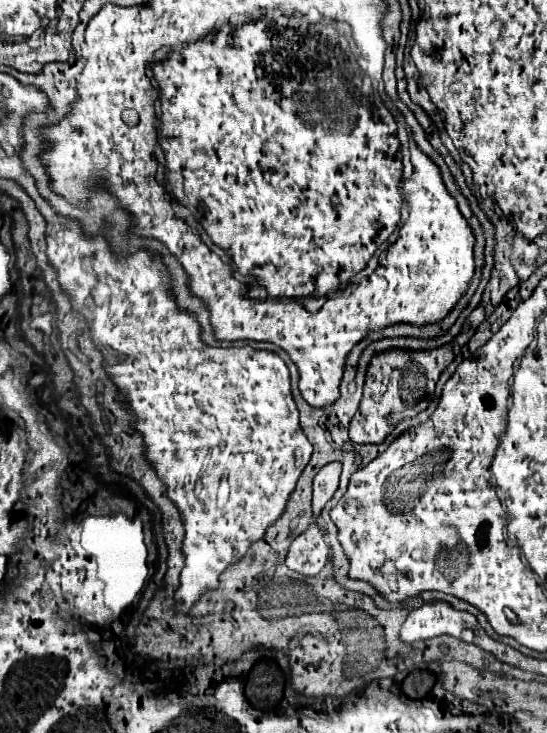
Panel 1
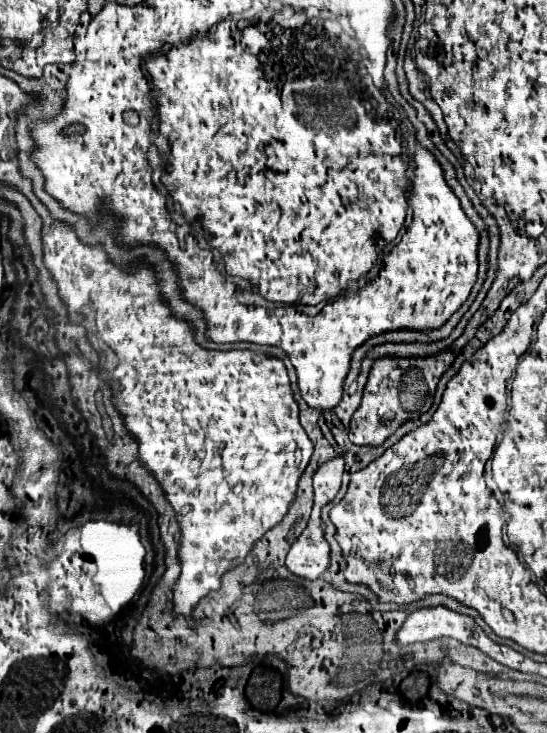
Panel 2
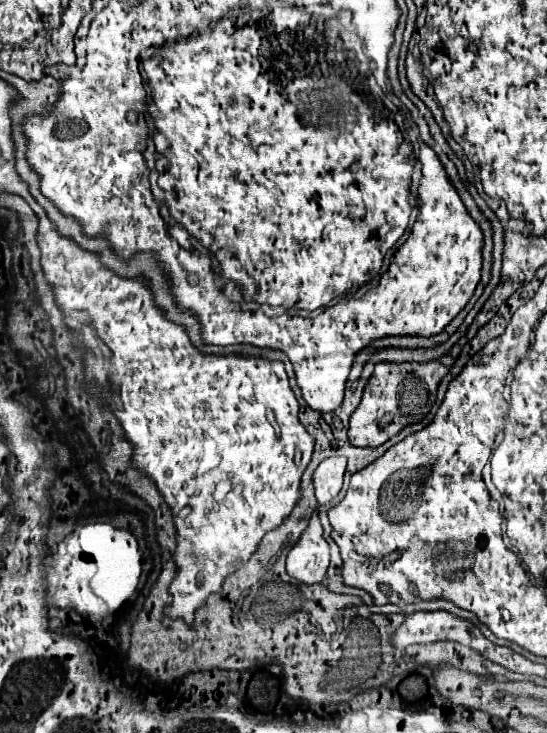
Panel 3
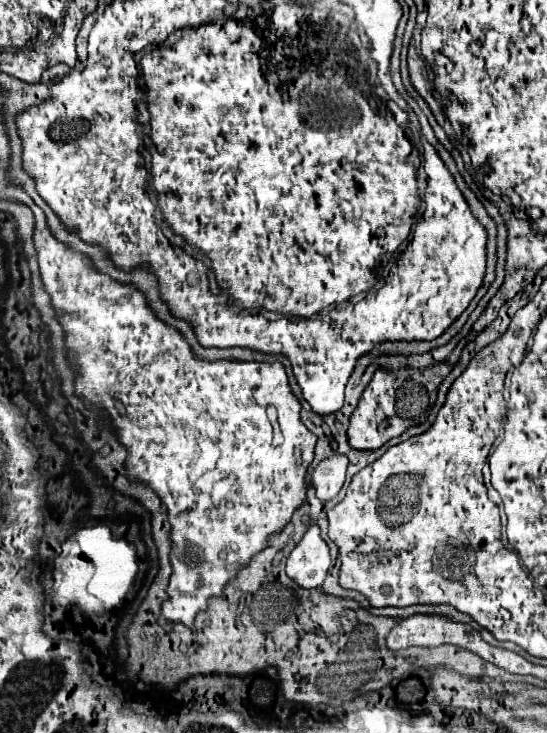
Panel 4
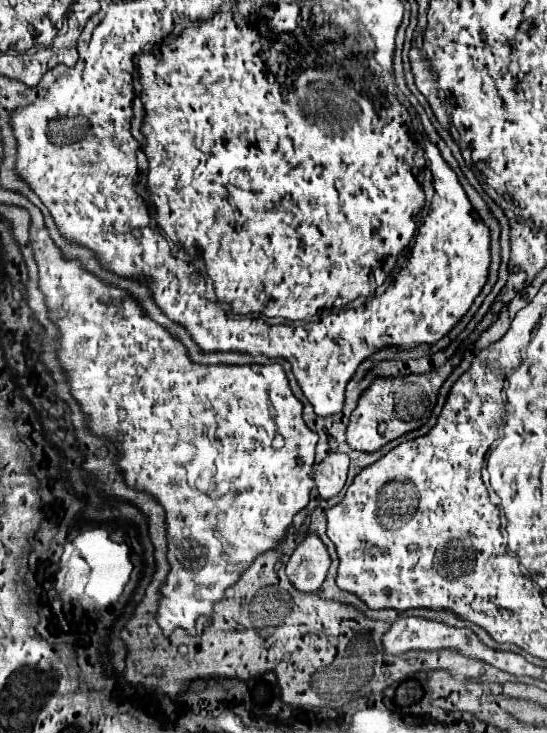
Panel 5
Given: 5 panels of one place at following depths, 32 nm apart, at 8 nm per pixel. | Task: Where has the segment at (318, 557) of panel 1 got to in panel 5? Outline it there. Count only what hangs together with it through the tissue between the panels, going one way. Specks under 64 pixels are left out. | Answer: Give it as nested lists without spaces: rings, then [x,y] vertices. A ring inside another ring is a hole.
[[[308,532],[286,564],[286,576],[302,592],[316,592],[330,568],[330,554],[316,532]]]

